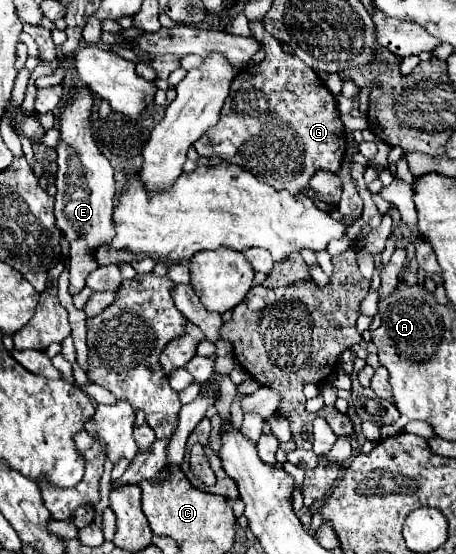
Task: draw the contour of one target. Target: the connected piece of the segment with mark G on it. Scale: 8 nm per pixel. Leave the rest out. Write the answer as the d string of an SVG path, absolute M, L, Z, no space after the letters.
M263 21L249 23L253 33L259 35L265 49L265 59L235 75L231 81L229 97L221 109L219 123L205 131L205 135L193 145L201 157L221 157L229 163L241 165L243 169L251 171L257 179L269 183L275 189L287 189L291 195L303 195L303 189L309 185L309 179L319 171L339 173L341 163L345 159L347 139L345 127L341 123L337 103L325 83L317 77L317 73L299 61L295 55L289 55L281 49L277 39L271 39L263 27Z

